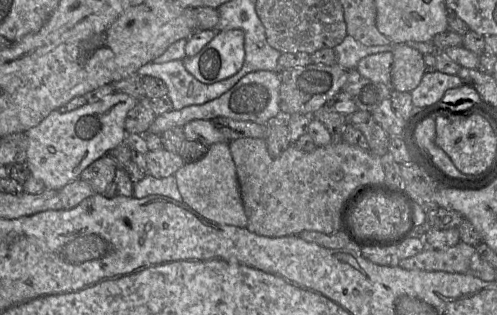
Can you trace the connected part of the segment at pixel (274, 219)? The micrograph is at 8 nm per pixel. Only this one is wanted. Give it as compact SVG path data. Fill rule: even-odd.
M240 138L229 141L230 151L236 166L240 193L247 216L247 229L261 236L283 237L299 235L303 231L325 234L338 232L338 211L342 201L357 185L364 182L385 180L384 160L370 150L334 140L312 152L304 152L290 144L278 157L273 158L267 150L266 139Z

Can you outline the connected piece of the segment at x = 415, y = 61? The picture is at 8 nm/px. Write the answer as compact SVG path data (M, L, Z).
M394 44L391 67L391 88L399 92L411 92L425 74L423 55L406 44Z

